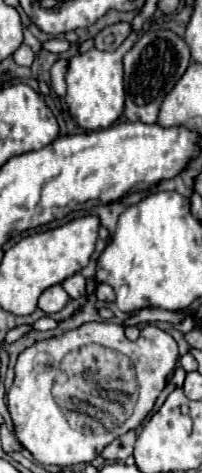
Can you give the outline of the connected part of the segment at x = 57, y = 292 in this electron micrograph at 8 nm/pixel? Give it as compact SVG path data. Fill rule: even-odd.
M55 284L55 286L47 288L47 290L39 296L39 308L41 308L45 314L53 314L53 312L59 312L59 310L67 304L67 300L69 300L67 292L65 292L59 284Z

